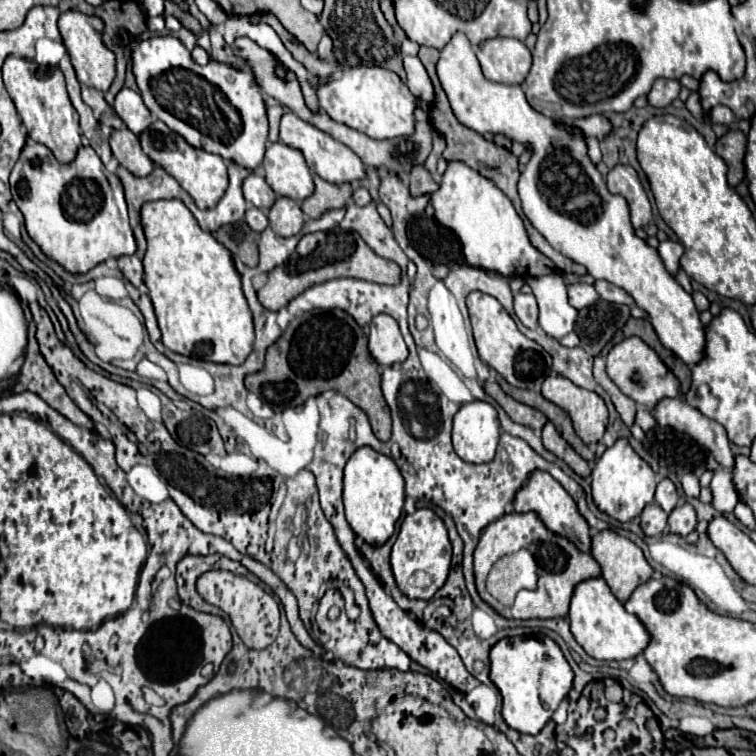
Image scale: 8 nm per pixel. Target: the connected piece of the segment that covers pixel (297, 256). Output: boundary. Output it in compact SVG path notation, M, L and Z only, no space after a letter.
M332 229L332 231L318 231L318 233L308 233L300 239L296 251L292 257L284 263L278 265L268 273L266 285L258 291L258 301L268 309L268 311L278 311L286 307L296 295L300 295L304 289L324 283L330 279L340 279L340 277L354 277L354 279L364 279L364 281L374 281L382 285L398 285L400 283L400 267L394 261L382 259L376 255L364 239L356 231L344 231L344 229Z

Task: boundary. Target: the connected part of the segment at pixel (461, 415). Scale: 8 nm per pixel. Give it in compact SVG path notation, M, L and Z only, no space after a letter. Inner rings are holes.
M472 401L454 415L454 451L468 463L488 463L496 455L500 421L496 409L486 401Z

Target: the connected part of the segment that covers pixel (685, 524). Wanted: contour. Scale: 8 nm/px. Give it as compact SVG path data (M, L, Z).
M690 503L678 505L672 509L672 513L668 515L668 527L672 533L676 535L688 535L696 529L696 511Z

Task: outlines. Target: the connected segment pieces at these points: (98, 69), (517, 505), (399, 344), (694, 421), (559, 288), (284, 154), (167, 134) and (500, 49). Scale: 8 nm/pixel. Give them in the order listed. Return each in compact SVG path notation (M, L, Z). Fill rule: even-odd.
M66 11L58 19L58 29L62 33L64 45L68 49L68 55L72 59L72 65L81 86L88 85L92 89L106 91L114 79L116 55L102 41L102 31L104 31L102 19L96 15L84 15L80 11Z
M534 471L528 479L528 483L516 493L516 499L514 499L514 511L518 513L528 513L528 511L534 511L542 523L556 535L562 535L566 537L568 541L572 541L580 551L584 553L590 553L590 527L586 523L586 519L578 513L578 507L574 503L574 499L564 491L564 487L550 475L550 473L544 473L544 471Z
M376 315L370 321L368 349L380 365L402 363L408 357L408 347L402 339L398 323L390 315Z
M662 399L652 409L652 415L660 425L668 425L676 431L690 435L694 441L704 445L714 455L722 469L732 471L734 453L730 449L726 429L720 423L704 417L698 409L690 407L682 399Z
M550 273L544 277L530 277L528 285L538 299L538 325L554 339L562 339L574 329L578 311L568 303L566 283L562 275Z
M270 143L264 155L266 181L276 195L304 201L314 193L312 173L298 149L284 143Z
M158 119L152 121L150 127L144 129L144 133L140 133L140 143L142 143L142 151L154 163L164 167L164 171L170 173L182 185L182 189L192 195L192 199L200 209L210 209L222 199L228 187L228 173L226 173L226 163L220 155L188 145L188 141L182 135L178 135Z
M496 37L480 43L476 47L476 57L484 75L494 83L520 85L532 67L530 49L522 41L510 37Z

